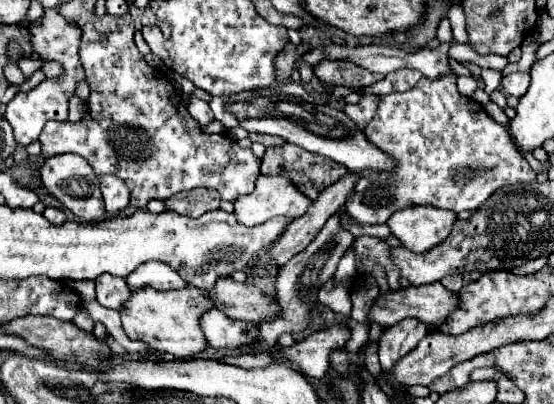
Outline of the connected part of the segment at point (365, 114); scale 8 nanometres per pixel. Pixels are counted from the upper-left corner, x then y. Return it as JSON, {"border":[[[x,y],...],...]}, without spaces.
{"border":[[[361,96],[359,104],[355,104],[355,106],[345,104],[343,112],[345,112],[345,114],[347,114],[355,124],[357,124],[357,128],[363,130],[363,128],[371,122],[371,118],[375,116],[377,100],[379,100],[379,96]]]}

